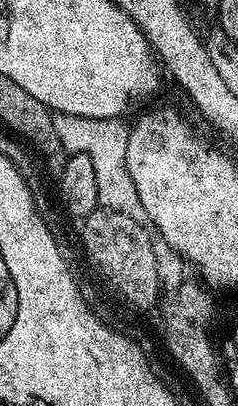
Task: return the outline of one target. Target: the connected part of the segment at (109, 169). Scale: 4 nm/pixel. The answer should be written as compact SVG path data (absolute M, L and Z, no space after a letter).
M75 118L71 121L71 128L75 132L66 134L66 143L75 144L74 151L84 152L93 162L97 174L100 205L108 212L120 212L129 218L142 221L145 216L143 203L125 166L128 129L114 128L110 124L112 121L107 118Z

